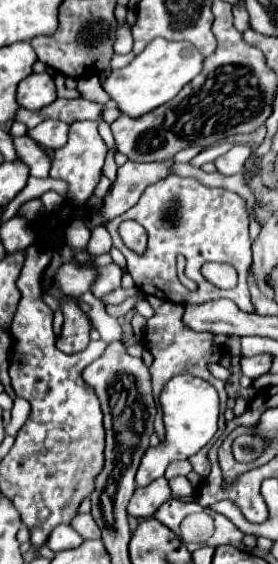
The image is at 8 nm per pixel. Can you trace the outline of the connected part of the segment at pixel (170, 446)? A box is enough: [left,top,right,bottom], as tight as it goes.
[137,375,219,485]

